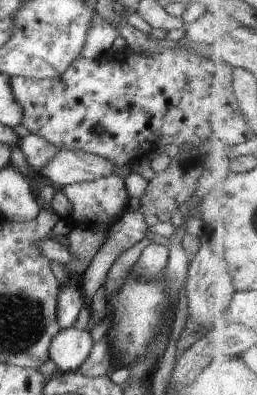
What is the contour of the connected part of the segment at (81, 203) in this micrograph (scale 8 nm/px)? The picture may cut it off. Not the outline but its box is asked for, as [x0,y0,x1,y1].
[60,175,128,241]

